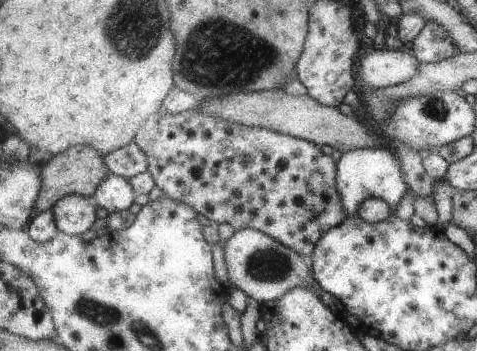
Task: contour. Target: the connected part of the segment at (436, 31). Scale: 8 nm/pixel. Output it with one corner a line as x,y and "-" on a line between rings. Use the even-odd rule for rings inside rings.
431,19
414,41
414,53
421,63
438,63
460,54
454,37

